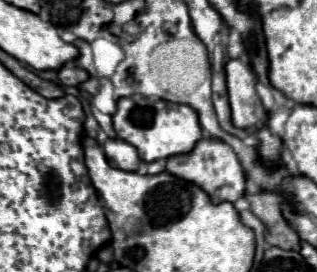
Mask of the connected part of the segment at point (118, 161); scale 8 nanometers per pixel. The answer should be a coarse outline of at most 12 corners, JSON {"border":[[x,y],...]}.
{"border":[[120,138],[102,144],[110,166],[138,170],[138,152]]}

